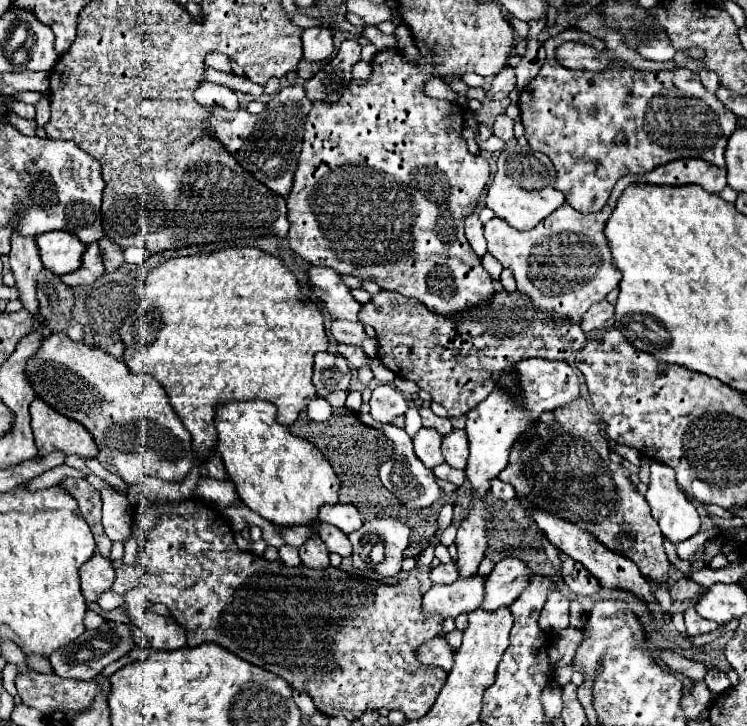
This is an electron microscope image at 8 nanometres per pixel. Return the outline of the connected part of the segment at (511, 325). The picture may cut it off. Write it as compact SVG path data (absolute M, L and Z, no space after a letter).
M507 289L495 291L489 301L473 305L457 315L439 315L429 311L421 301L403 297L395 291L379 291L365 303L359 311L359 321L363 325L371 325L377 333L379 343L379 361L393 371L397 377L415 381L423 391L431 395L433 401L443 405L451 417L459 417L469 413L479 401L483 401L491 389L495 387L503 369L527 357L543 357L543 359L569 359L573 353L583 349L587 337L579 323L569 321L565 317L553 317L535 309L529 297L521 291L509 293Z

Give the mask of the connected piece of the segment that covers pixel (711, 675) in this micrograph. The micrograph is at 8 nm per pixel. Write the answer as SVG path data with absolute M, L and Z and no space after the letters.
M711 669L711 671L705 675L705 683L707 683L709 691L715 693L715 695L727 691L729 685L731 685L729 679L727 679L727 673L723 673L723 671L719 671L719 669Z

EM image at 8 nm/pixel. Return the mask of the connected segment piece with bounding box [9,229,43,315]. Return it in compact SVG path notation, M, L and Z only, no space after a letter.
M15 229L11 235L11 251L9 251L11 271L17 281L19 299L23 301L25 309L31 309L35 315L39 315L39 305L35 301L35 277L39 269L43 269L43 263L39 259L39 249L35 243L35 237L23 237Z

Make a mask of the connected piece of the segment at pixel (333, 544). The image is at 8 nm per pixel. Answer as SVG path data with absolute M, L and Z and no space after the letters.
M321 523L319 525L319 537L331 553L339 553L341 557L351 557L351 543L343 531L335 529L333 525Z

